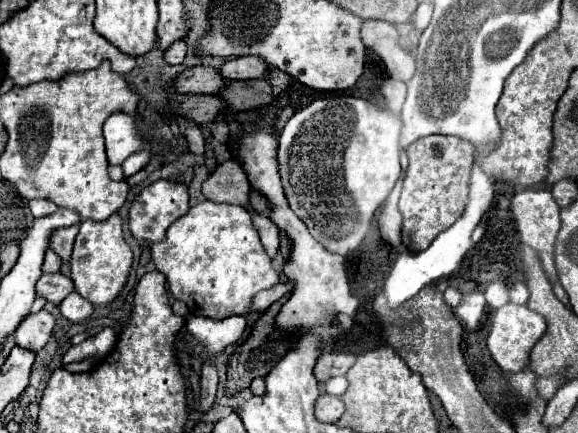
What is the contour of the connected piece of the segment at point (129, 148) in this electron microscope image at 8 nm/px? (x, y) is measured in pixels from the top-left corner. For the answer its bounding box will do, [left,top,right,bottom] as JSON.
[103,114,143,165]

